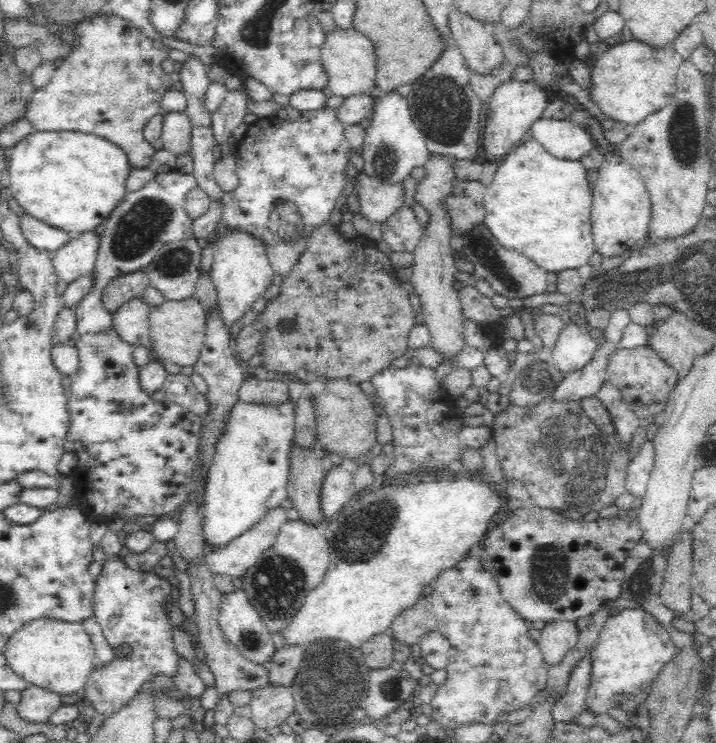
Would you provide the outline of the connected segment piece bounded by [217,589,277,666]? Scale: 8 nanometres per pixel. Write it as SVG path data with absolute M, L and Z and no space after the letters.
M235 589L229 593L224 593L221 596L219 614L218 614L218 627L222 629L224 637L236 647L236 650L250 662L255 664L264 664L266 661L274 658L276 646L272 641L272 636L268 627L262 622L260 615L252 603L248 601L246 591L242 589Z

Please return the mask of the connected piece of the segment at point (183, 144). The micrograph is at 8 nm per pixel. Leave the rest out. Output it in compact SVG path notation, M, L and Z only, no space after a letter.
M184 112L164 114L161 134L163 148L176 156L182 156L191 149L191 120Z

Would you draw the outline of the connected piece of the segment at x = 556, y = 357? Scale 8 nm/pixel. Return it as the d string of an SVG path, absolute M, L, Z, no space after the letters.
M580 324L565 325L551 349L550 363L563 373L580 370L592 360L598 344L596 339L593 333L582 332Z

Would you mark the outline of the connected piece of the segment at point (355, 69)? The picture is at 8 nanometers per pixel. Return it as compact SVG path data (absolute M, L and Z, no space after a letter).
M354 27L338 28L325 35L321 47L323 67L329 78L329 88L334 96L350 96L350 94L368 94L376 92L376 55L370 38Z

